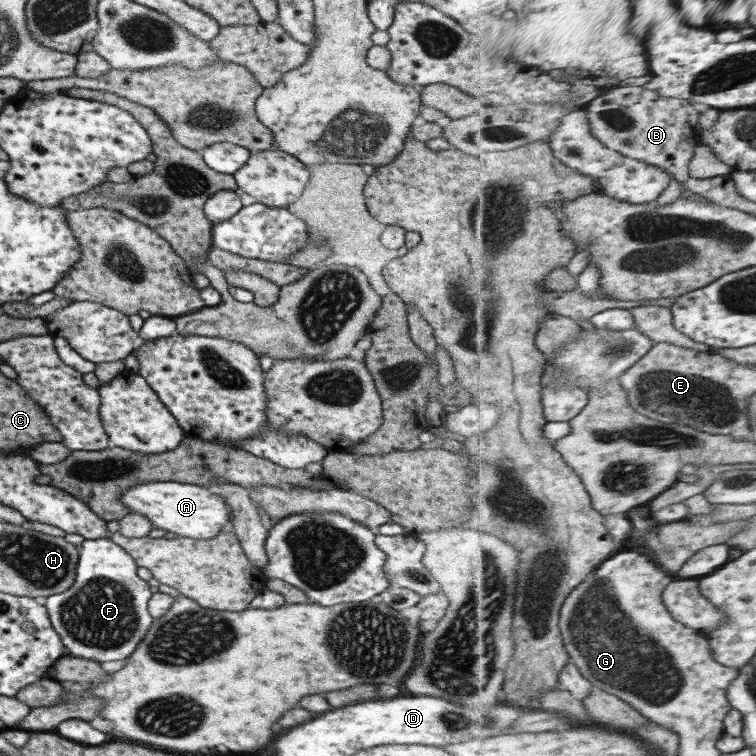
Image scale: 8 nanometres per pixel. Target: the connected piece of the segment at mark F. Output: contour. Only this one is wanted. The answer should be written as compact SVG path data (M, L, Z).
M83 539L78 550L75 579L67 590L45 597L45 611L51 629L58 635L65 654L95 662L109 662L127 658L135 651L139 640L146 635L152 619L147 611L147 601L152 595L147 582L137 577L133 559L110 539Z

